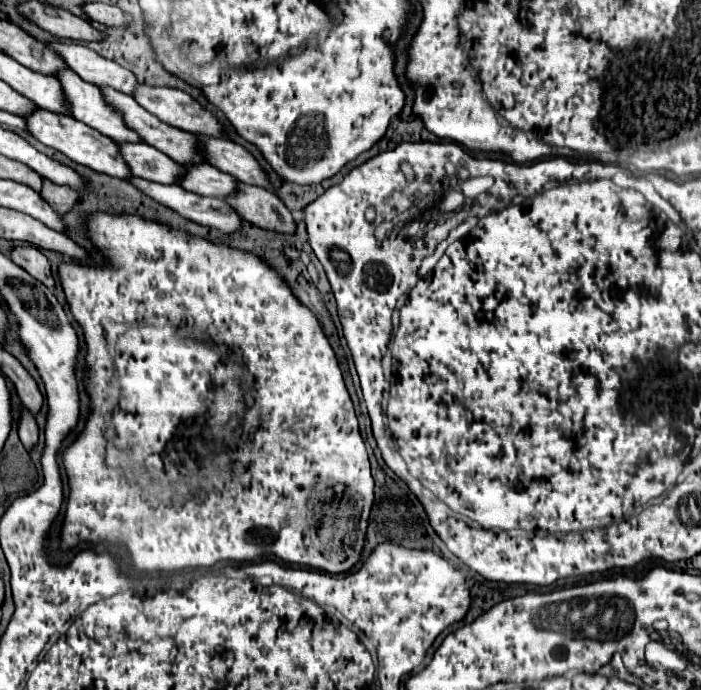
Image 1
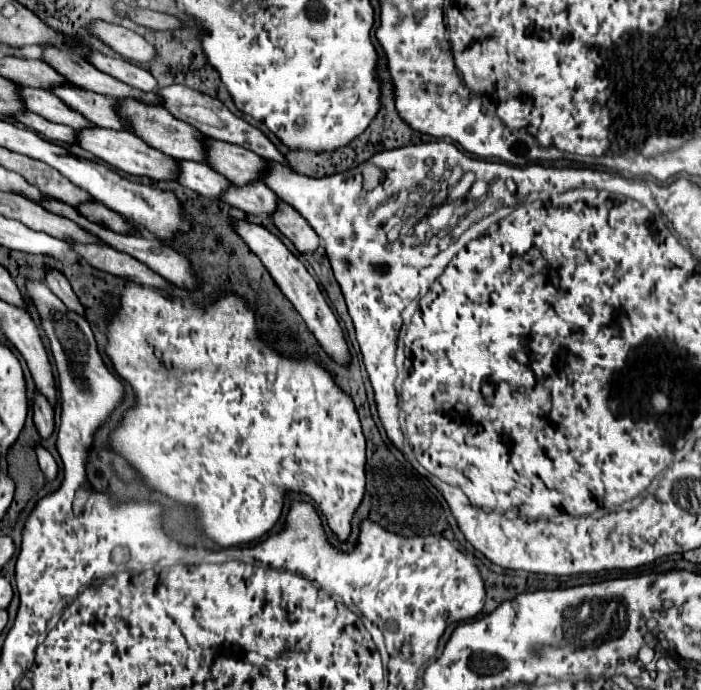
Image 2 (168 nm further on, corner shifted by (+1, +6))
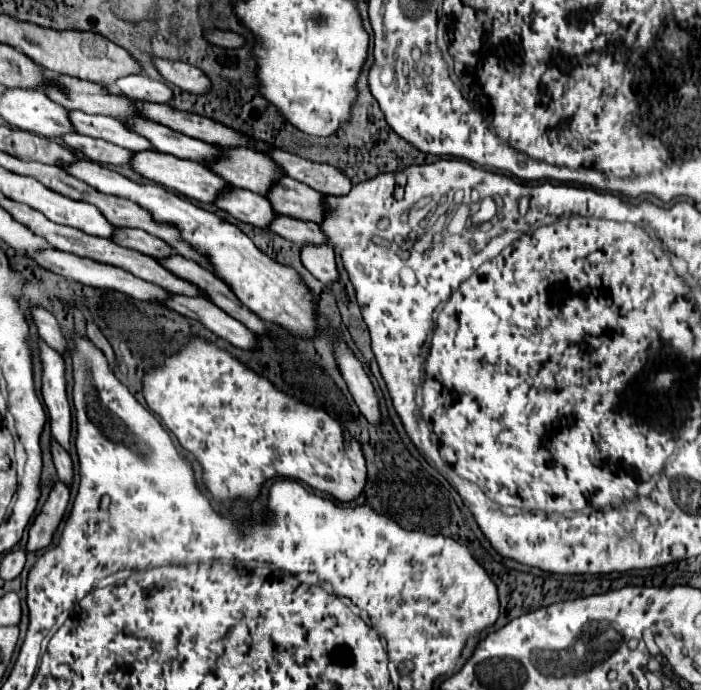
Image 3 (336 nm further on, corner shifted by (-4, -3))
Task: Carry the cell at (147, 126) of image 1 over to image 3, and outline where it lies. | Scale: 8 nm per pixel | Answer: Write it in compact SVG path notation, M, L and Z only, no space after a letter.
M280 176L278 182L270 186L266 198L278 214L290 214L312 222L320 222L322 218L322 194L290 176Z

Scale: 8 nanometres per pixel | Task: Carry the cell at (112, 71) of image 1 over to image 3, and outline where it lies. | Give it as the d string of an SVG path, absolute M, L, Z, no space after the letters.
M130 74L124 78L118 78L118 90L134 100L148 100L148 102L160 102L166 104L172 98L172 90L158 80L152 80L144 74Z

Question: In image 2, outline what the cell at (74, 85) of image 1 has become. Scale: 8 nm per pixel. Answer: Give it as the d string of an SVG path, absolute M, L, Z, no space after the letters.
M117 99L121 113L131 121L133 133L137 137L141 137L143 141L147 141L151 147L179 159L179 161L197 161L197 163L207 163L207 145L205 145L205 135L195 129L193 125L185 123L185 121L177 121L165 107L153 107L153 105L145 105L139 103L135 99Z

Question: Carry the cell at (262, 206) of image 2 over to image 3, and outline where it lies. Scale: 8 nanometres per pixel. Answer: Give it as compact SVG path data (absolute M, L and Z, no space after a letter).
M274 214L274 218L268 224L268 230L286 238L286 240L298 242L298 244L326 242L322 232L320 232L320 226L316 222L292 218L292 216L286 216L286 214Z

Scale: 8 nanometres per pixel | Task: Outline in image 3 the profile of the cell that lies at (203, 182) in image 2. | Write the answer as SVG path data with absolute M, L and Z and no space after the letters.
M226 186L216 196L214 206L228 212L240 222L248 222L260 228L266 228L266 222L270 222L268 218L274 218L274 210L264 196L236 186Z

